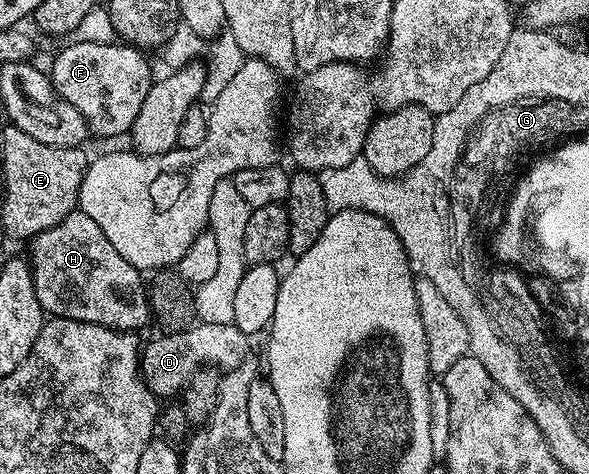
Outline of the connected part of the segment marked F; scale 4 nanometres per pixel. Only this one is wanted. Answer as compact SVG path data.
M73 40L65 50L60 50L56 54L56 59L52 62L50 77L52 86L56 93L62 96L86 120L89 131L100 138L116 138L119 134L127 135L131 131L134 120L138 116L138 111L142 108L142 100L146 100L146 92L150 92L154 81L154 73L148 67L148 62L143 53L135 46L127 44L86 44L79 40Z

